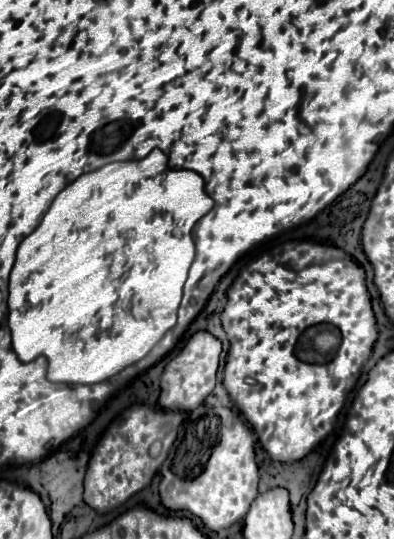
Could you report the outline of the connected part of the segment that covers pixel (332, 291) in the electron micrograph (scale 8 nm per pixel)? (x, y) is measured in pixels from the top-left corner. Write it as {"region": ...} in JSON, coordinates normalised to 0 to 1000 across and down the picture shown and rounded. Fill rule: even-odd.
{"region":[[[734,447],[708,458],[693,458],[688,466],[668,469],[624,494],[607,514],[591,521],[591,529],[576,540],[576,566],[561,581],[561,599],[566,610],[581,625],[581,655],[571,666],[571,685],[566,685],[566,718],[581,729],[586,744],[607,755],[607,763],[622,770],[622,777],[637,785],[642,800],[662,818],[665,831],[683,840],[693,855],[759,855],[769,852],[784,837],[794,837],[840,803],[855,766],[865,763],[876,748],[876,733],[901,718],[906,703],[916,694],[921,673],[942,659],[942,644],[959,627],[959,614],[952,610],[952,586],[942,573],[942,555],[926,532],[926,503],[916,492],[906,492],[871,462],[845,458],[845,455],[815,455],[815,451],[789,451],[789,447]]]}

